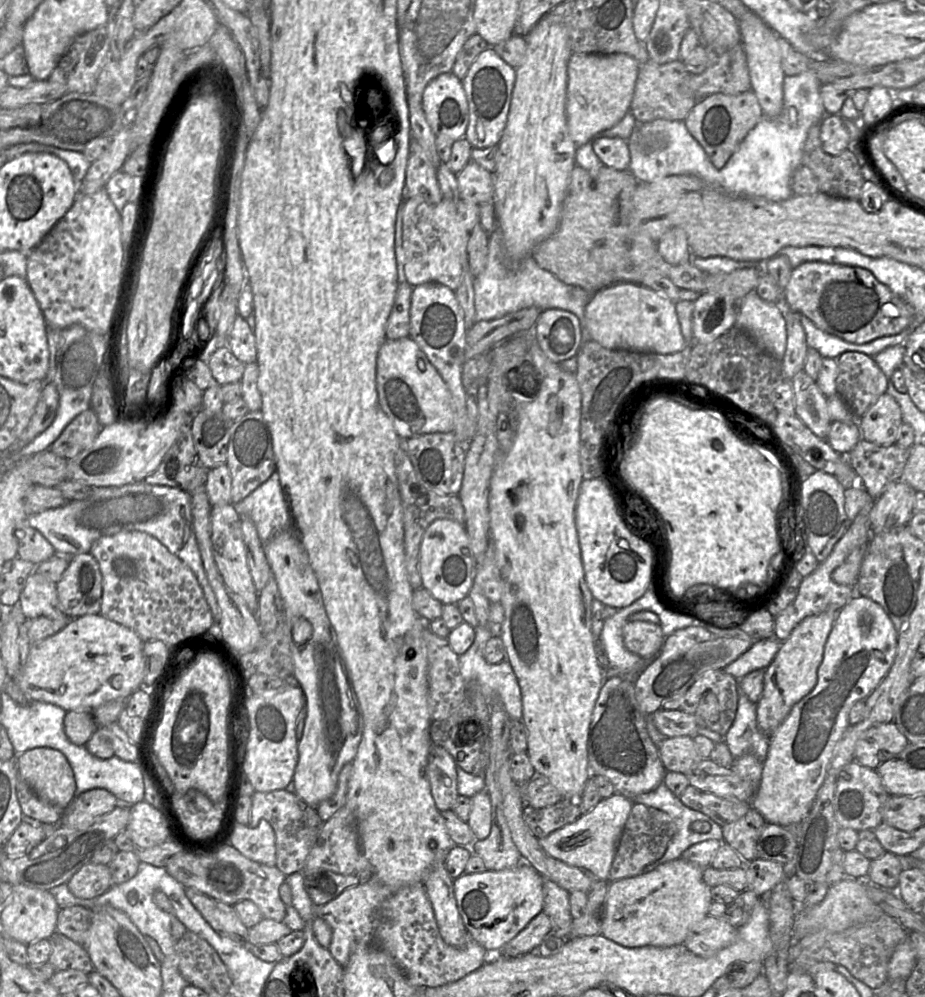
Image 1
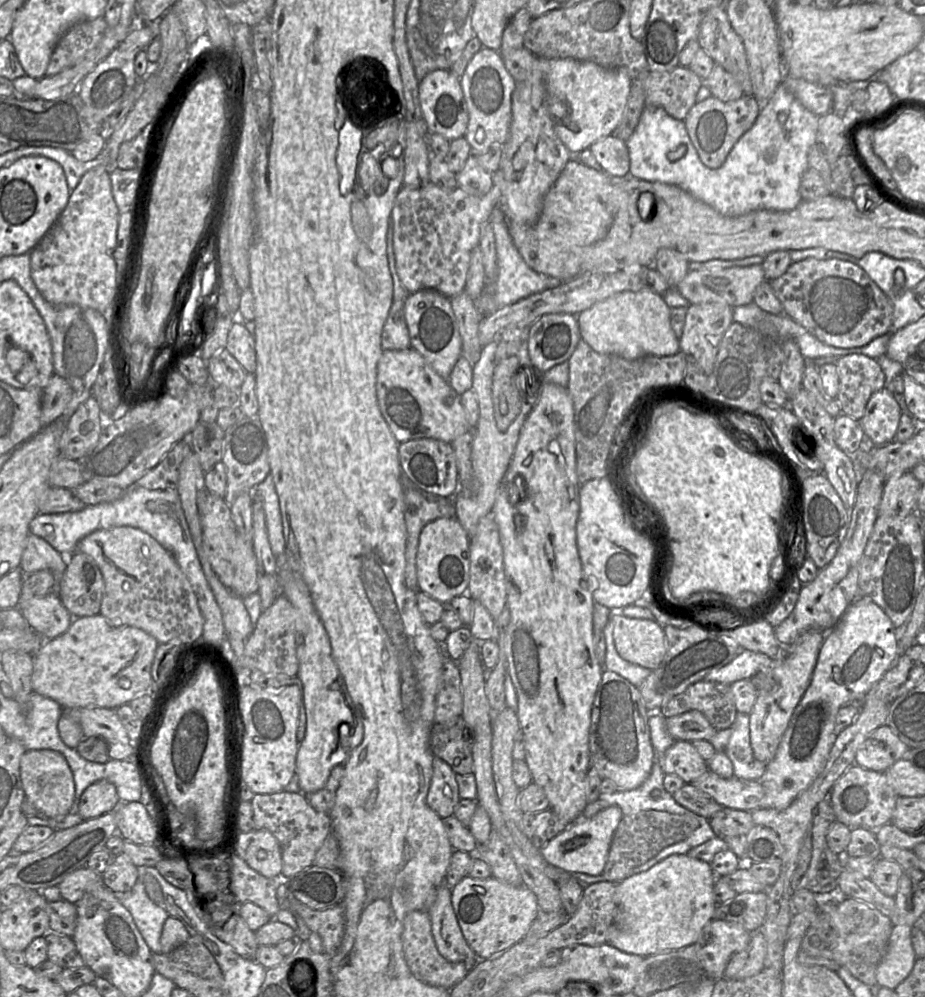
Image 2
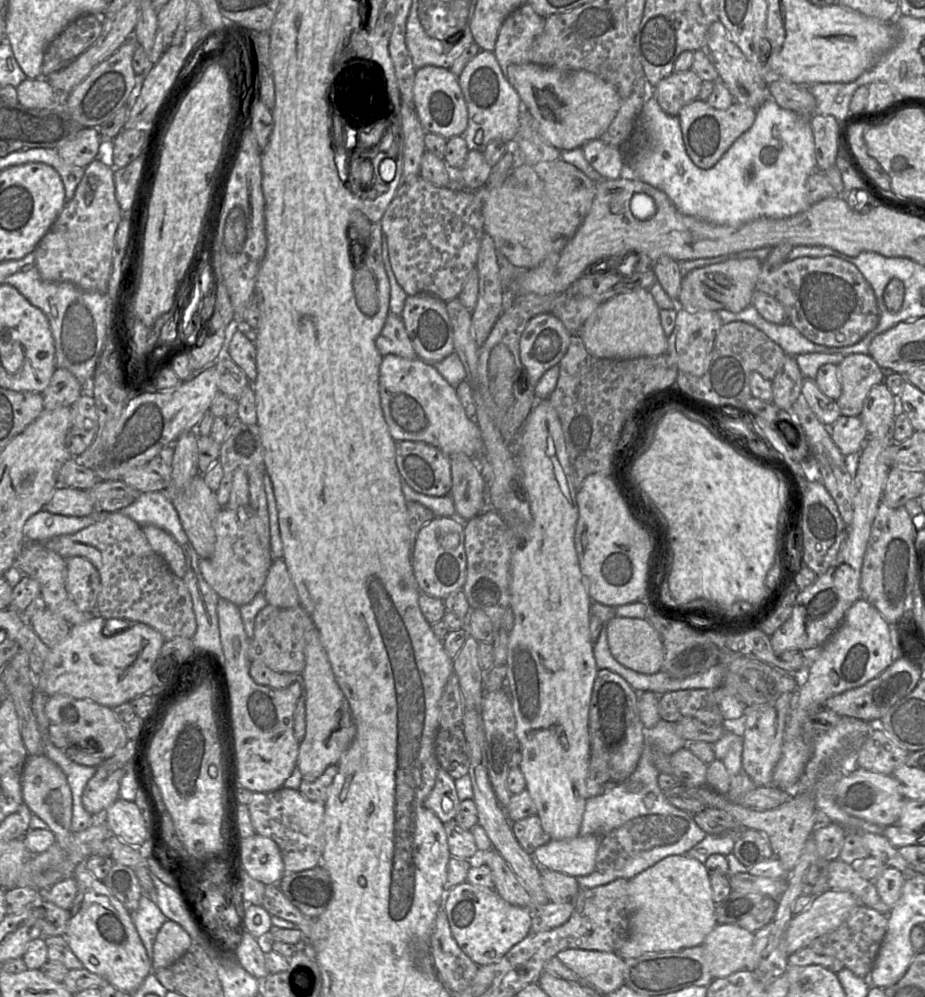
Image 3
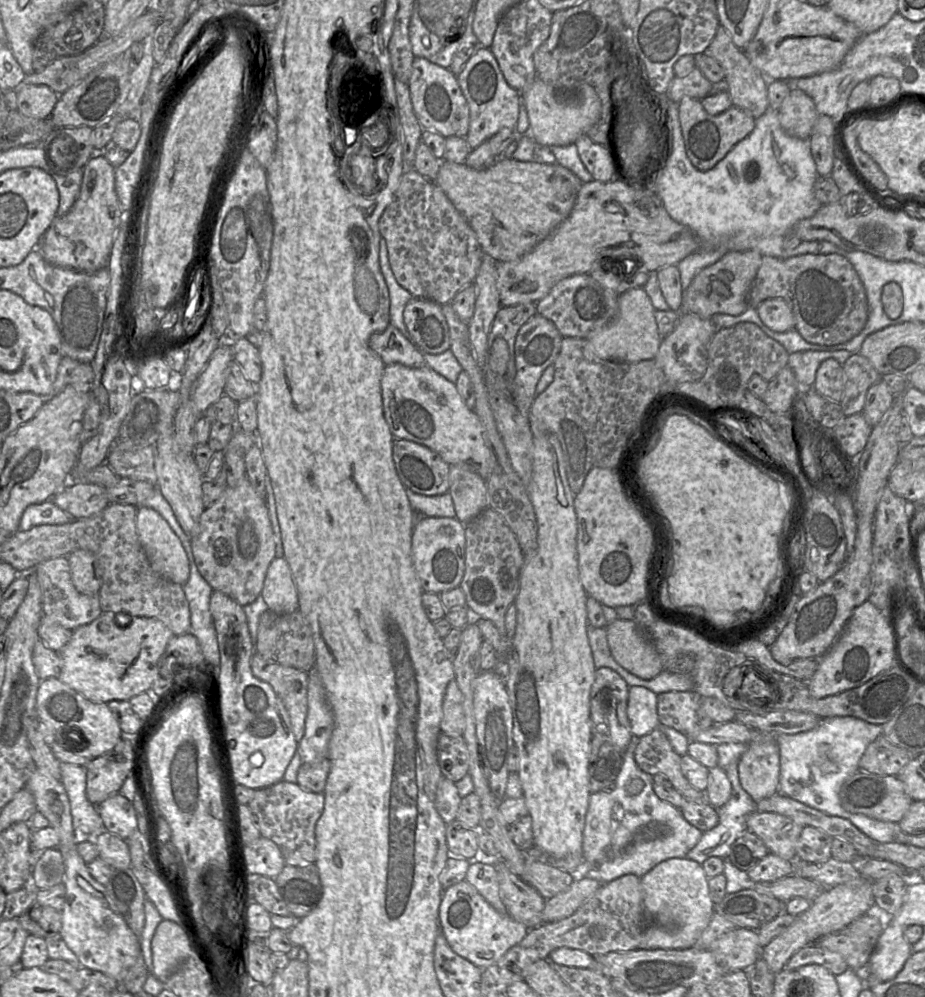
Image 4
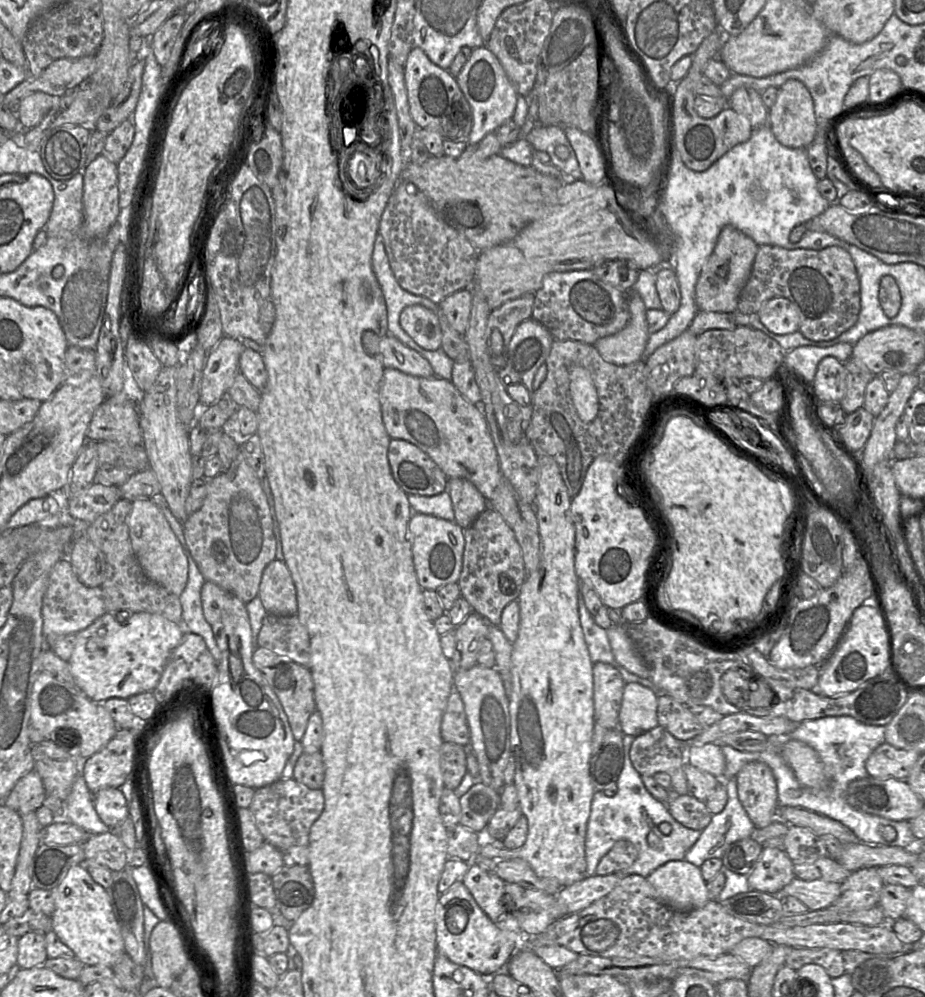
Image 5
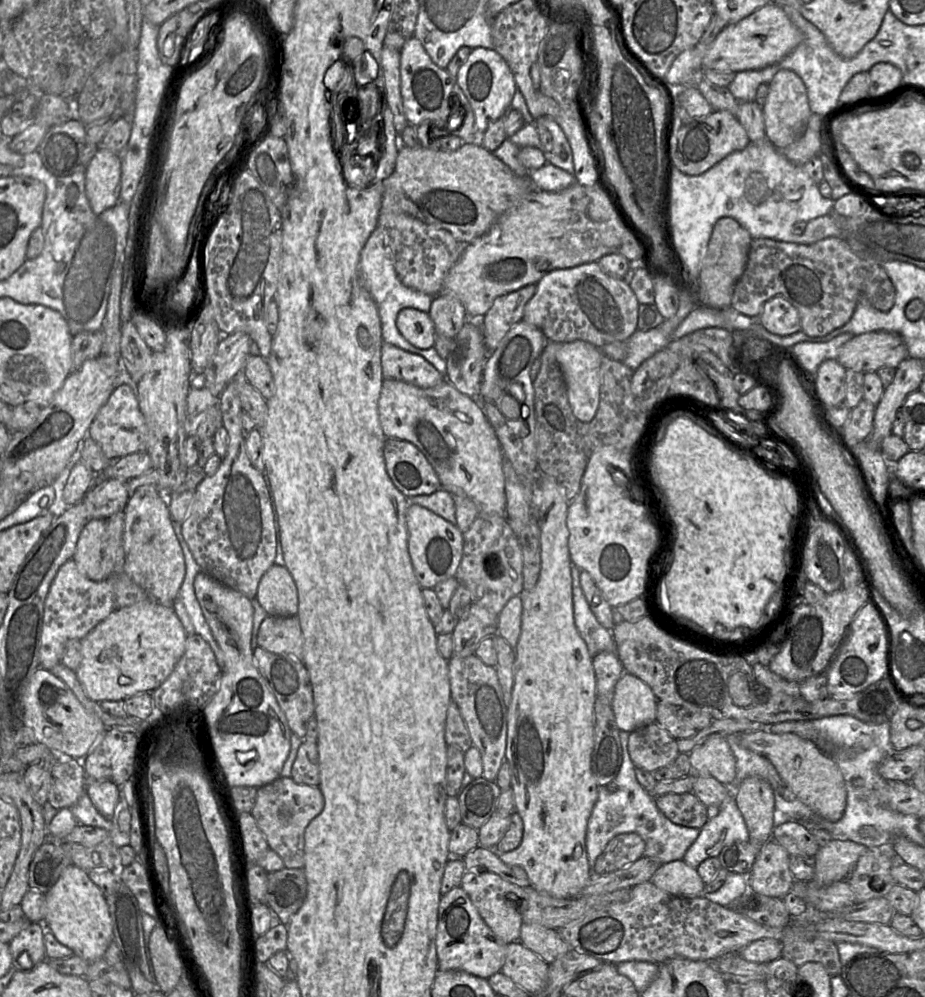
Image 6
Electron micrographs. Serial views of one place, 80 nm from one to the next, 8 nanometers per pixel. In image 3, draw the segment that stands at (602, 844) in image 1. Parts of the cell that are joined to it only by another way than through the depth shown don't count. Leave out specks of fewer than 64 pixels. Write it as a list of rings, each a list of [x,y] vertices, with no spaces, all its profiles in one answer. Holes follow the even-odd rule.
[[[578,835],[572,839],[550,840],[532,854],[541,868],[580,877],[596,870],[596,856],[601,838]]]

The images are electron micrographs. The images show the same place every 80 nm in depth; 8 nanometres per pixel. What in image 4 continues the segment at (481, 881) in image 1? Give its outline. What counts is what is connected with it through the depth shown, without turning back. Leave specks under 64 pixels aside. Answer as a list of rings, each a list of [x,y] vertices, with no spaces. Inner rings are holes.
[[[466,880],[443,891],[439,906],[439,924],[451,949],[480,969],[497,963],[530,930],[510,915],[496,911]]]

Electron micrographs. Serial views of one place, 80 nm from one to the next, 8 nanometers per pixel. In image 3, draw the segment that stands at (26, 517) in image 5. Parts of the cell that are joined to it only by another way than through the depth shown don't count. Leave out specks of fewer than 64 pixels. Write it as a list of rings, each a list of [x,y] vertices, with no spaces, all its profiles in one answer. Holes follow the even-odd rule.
[[[45,509],[32,515],[23,527],[23,533],[28,541],[46,542],[47,540],[65,534],[74,534],[92,524],[102,521],[109,512],[95,510],[88,516],[74,517],[52,514]]]

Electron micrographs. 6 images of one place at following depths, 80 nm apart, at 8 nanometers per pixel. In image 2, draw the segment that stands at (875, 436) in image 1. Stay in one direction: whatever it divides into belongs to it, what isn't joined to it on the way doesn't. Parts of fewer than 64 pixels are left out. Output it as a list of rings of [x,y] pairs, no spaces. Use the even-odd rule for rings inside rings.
[[[888,388],[873,393],[859,420],[867,442],[883,446],[894,441],[901,413],[900,405]]]

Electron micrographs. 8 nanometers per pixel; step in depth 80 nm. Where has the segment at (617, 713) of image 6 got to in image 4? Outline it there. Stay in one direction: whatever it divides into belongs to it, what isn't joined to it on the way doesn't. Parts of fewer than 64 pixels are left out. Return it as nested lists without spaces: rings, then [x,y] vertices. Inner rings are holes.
[[[639,686],[629,688],[627,716],[633,736],[641,738],[660,725],[657,698],[658,696],[647,688]]]

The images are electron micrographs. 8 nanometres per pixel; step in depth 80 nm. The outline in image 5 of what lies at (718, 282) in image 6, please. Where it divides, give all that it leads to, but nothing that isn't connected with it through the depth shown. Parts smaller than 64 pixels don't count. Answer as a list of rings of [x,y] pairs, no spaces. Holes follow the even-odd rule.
[[[725,226],[717,239],[711,255],[702,266],[695,288],[698,311],[734,313],[740,294],[746,285],[759,246],[750,237],[733,226]]]

